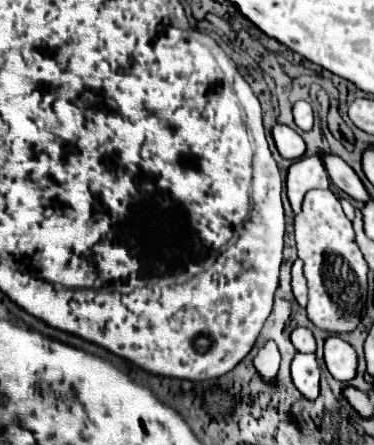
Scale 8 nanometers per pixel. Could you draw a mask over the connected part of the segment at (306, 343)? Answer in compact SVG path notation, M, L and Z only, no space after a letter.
M298 327L292 331L292 345L296 347L298 353L314 353L316 351L316 341L310 333L310 329Z

